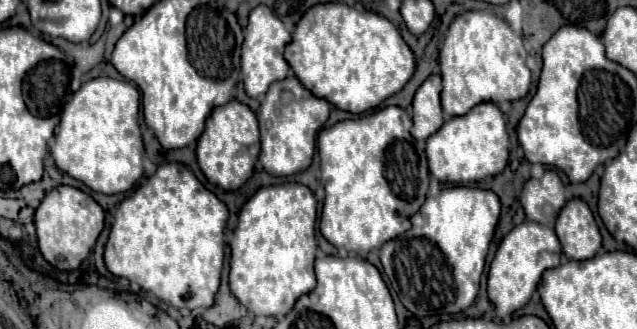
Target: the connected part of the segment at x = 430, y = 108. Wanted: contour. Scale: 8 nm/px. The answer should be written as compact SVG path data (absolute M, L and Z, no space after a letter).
M430 76L424 80L424 84L416 90L414 96L414 128L410 134L416 140L426 140L430 138L444 122L444 112L440 106L440 92L442 92L442 78L440 76Z

